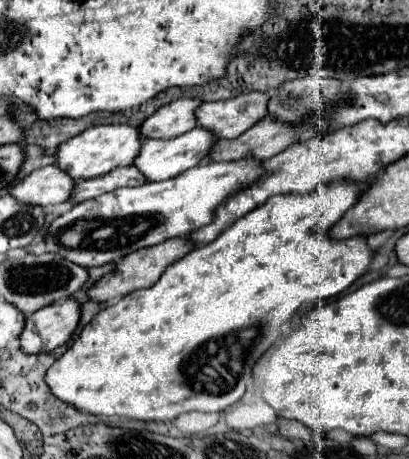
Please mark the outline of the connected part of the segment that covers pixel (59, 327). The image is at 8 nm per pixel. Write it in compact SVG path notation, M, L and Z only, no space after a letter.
M68 298L60 304L50 304L30 316L20 334L20 350L24 354L46 354L62 346L74 332L80 320L80 306Z

